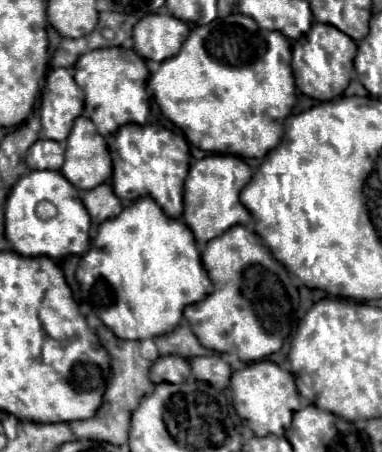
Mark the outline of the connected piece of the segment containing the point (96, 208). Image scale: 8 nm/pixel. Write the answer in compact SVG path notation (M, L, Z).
M99 184L97 188L83 192L81 198L83 198L83 204L95 226L99 226L101 222L105 222L109 218L115 218L123 210L123 204L115 196L111 184Z

